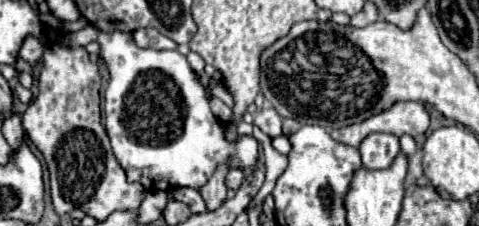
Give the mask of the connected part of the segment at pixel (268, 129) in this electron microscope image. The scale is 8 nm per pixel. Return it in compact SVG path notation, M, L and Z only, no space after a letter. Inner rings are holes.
M262 108L260 112L256 112L254 114L254 122L270 138L276 138L276 136L282 134L282 118L274 108Z

